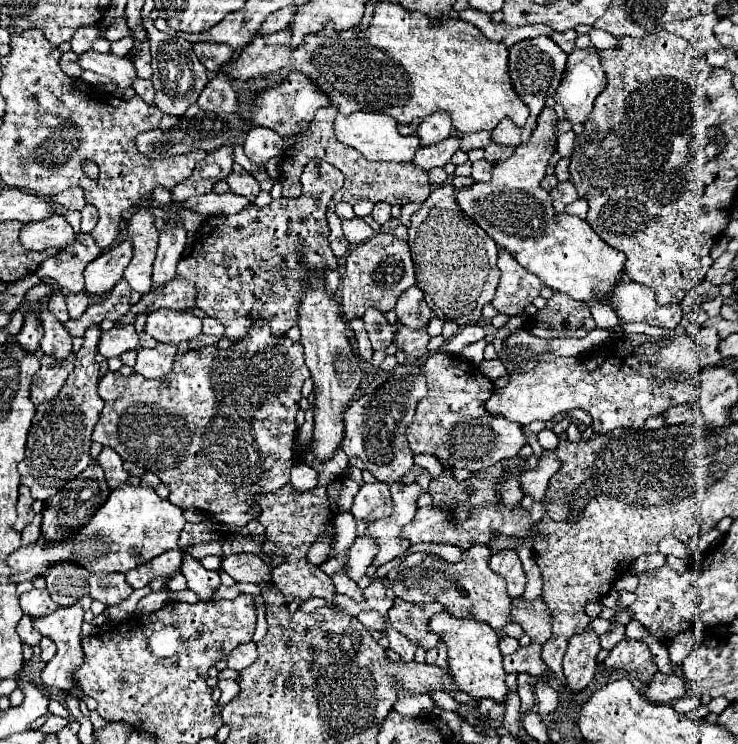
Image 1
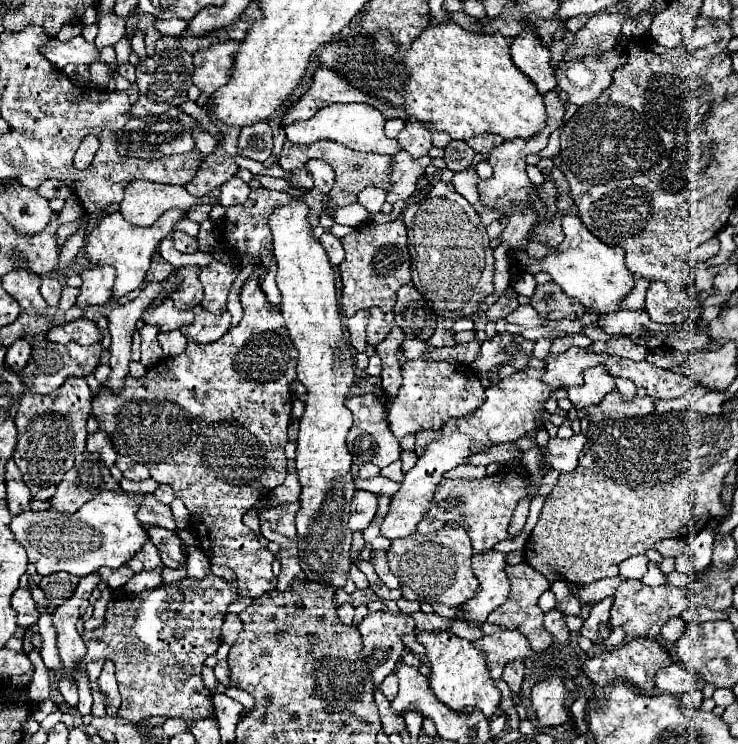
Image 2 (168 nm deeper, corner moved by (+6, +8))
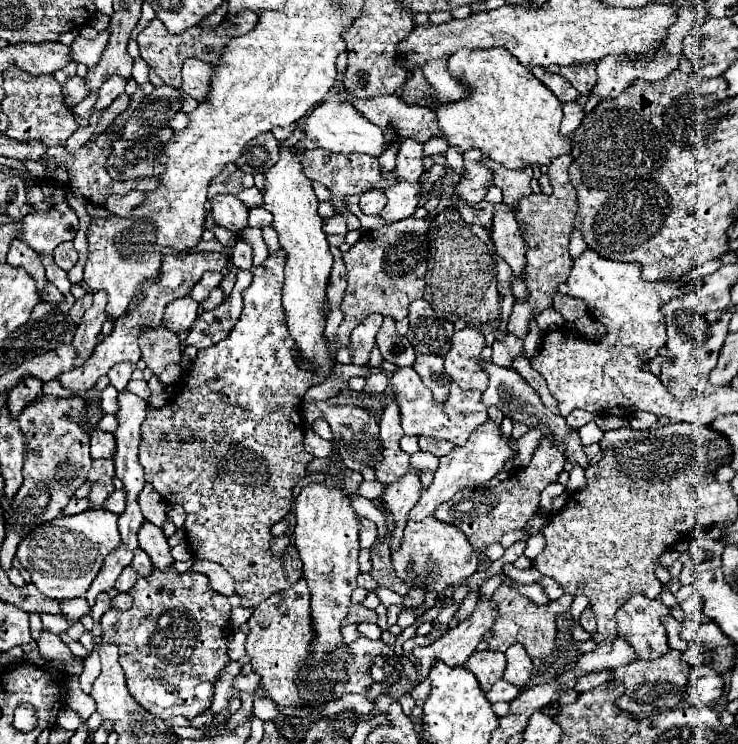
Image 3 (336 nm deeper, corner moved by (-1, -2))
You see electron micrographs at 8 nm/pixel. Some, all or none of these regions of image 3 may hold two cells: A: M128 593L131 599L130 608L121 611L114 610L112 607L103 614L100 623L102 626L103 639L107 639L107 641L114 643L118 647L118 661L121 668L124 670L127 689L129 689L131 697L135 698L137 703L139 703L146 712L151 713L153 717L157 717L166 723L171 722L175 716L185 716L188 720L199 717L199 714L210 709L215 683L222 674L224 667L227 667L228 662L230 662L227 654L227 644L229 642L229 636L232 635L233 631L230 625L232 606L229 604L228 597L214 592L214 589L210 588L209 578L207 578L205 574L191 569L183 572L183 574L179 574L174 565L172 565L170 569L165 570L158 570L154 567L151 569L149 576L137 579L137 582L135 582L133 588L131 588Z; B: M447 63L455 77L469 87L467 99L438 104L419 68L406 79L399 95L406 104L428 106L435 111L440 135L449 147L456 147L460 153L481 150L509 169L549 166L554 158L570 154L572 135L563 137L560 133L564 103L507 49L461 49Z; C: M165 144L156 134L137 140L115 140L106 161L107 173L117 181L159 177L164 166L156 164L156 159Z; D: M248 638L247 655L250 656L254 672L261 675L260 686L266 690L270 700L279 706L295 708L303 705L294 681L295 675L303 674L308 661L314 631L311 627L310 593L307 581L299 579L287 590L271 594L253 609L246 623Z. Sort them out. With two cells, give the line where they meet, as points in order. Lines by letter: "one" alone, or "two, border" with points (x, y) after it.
A: one
B: one
C: one
D: one

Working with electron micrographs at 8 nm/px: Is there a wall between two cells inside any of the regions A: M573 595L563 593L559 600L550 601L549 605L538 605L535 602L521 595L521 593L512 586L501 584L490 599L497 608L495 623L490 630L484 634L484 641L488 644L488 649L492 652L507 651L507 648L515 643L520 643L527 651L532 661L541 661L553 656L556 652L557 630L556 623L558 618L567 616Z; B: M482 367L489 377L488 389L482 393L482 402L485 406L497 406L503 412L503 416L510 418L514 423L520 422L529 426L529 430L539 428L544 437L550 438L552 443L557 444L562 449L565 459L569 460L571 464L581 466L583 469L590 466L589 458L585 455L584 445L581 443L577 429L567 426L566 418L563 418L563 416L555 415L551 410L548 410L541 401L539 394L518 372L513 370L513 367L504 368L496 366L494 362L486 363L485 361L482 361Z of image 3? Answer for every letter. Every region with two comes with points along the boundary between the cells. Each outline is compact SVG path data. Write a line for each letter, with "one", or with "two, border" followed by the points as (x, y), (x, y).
A: one
B: one

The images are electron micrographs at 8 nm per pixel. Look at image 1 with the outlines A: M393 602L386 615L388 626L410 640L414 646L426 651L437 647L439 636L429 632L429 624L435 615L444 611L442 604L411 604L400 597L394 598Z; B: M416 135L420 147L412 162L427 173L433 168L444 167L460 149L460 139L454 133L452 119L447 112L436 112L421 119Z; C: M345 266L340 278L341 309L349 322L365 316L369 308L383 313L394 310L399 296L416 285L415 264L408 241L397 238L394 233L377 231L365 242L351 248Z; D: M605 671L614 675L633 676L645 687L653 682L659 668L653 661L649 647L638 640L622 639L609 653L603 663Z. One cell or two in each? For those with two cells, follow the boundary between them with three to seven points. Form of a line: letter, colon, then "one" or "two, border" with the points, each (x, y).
A: one
B: two, border (454, 133), (431, 146), (420, 147)
C: one
D: one

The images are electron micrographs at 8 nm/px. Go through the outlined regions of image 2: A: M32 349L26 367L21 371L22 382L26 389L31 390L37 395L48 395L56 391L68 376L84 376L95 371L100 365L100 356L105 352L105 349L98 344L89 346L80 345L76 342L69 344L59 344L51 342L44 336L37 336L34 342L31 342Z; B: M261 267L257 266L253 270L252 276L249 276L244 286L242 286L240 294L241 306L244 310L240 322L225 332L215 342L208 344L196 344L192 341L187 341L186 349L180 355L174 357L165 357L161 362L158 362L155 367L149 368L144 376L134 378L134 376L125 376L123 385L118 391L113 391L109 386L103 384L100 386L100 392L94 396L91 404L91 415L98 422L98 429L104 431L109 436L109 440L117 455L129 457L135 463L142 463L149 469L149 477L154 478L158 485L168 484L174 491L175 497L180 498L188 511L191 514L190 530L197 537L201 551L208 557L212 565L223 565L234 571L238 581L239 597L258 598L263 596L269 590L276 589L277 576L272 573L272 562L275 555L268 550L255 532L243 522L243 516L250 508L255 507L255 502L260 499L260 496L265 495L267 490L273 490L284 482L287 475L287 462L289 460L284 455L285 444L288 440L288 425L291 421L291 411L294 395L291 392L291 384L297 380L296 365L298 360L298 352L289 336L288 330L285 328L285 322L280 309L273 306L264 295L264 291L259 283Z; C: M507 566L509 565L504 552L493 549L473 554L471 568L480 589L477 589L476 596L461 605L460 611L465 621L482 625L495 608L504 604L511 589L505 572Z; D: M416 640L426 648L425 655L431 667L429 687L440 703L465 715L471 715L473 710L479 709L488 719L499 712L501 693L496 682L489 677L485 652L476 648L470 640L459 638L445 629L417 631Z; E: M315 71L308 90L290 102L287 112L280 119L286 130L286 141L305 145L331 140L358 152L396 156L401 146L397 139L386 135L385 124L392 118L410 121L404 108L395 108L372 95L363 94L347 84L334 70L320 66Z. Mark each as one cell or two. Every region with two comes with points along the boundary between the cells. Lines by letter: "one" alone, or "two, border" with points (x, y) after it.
A: one
B: one
C: one
D: one
E: two, border (387, 120), (369, 103), (332, 102), (320, 107), (309, 118), (294, 121), (284, 127)

